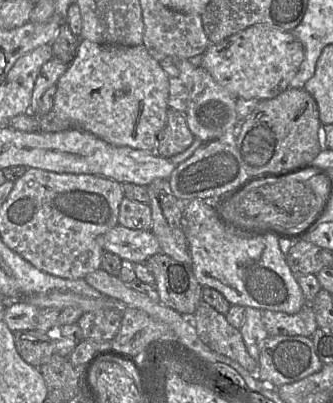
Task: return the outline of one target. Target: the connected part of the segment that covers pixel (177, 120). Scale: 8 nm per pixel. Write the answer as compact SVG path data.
M168 108L167 122L158 135L155 153L170 158L185 151L193 143L194 138L182 114L173 108Z

